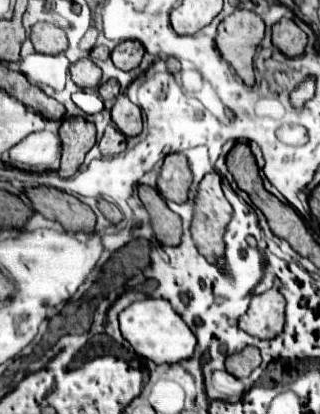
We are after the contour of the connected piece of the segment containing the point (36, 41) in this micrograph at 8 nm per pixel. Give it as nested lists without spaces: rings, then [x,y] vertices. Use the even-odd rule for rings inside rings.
[[[38,22],[32,26],[30,40],[34,48],[42,54],[62,54],[68,48],[68,38],[62,28],[48,24],[48,22]]]

